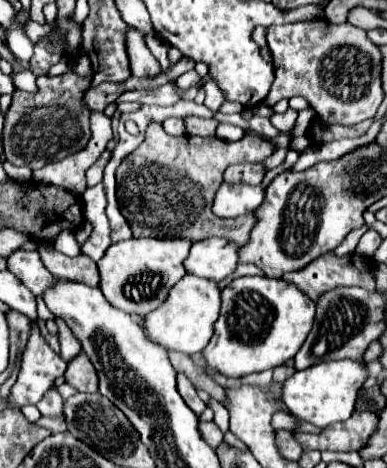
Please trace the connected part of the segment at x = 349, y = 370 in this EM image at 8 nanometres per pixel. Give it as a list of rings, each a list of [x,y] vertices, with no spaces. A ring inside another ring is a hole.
[[[322,360],[306,370],[294,372],[282,384],[282,402],[288,412],[298,420],[310,422],[316,428],[326,428],[336,422],[344,422],[354,412],[358,388],[366,380],[366,366],[354,360]]]

